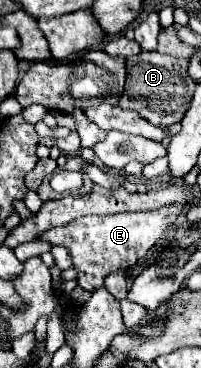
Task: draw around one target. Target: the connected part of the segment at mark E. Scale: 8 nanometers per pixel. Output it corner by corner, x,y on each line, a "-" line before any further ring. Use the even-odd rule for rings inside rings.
162,207
158,211
138,211
138,213
118,213
118,215
88,215
76,219
62,227
52,227
44,231
38,239
50,245
66,247
72,257
73,267
78,272
77,283
88,291
96,291
104,285
104,277
118,269
130,269
142,259
148,249
160,239
168,225
176,221
182,207

